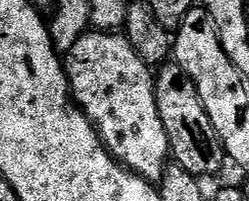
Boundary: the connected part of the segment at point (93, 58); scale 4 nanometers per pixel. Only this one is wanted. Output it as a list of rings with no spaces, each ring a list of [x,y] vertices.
[[[89,29],[81,34],[78,40],[74,40],[74,48],[70,48],[62,58],[64,63],[64,71],[68,74],[68,89],[71,97],[77,106],[87,118],[92,121],[92,126],[98,133],[100,139],[104,142],[104,147],[112,153],[112,157],[116,159],[120,165],[128,170],[133,170],[139,178],[145,178],[148,182],[159,183],[160,178],[164,175],[165,166],[170,162],[170,151],[168,149],[168,141],[166,140],[166,128],[162,128],[162,116],[158,116],[158,100],[156,99],[156,80],[154,77],[153,67],[146,65],[142,60],[142,56],[138,56],[138,52],[134,52],[134,48],[130,44],[130,40],[124,37],[120,32],[109,32],[107,30]]]

